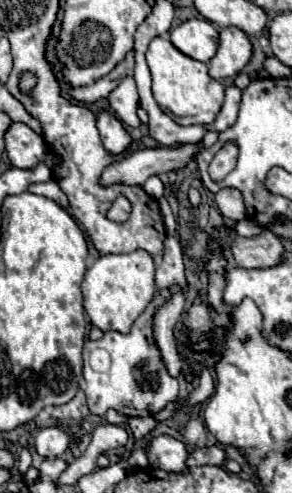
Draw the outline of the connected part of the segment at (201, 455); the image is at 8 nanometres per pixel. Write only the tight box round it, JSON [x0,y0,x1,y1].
[187,445,227,467]

